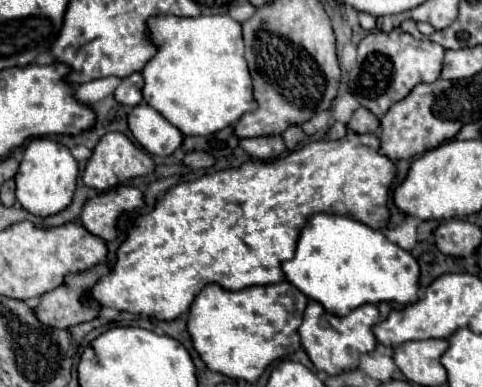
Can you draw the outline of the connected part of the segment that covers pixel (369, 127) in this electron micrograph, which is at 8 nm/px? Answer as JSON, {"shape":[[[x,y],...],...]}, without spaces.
{"shape":[[[359,108],[359,110],[353,114],[353,118],[349,120],[347,128],[353,130],[353,132],[357,132],[357,134],[367,134],[367,132],[377,134],[377,132],[379,132],[379,118],[377,118],[371,110]]]}

